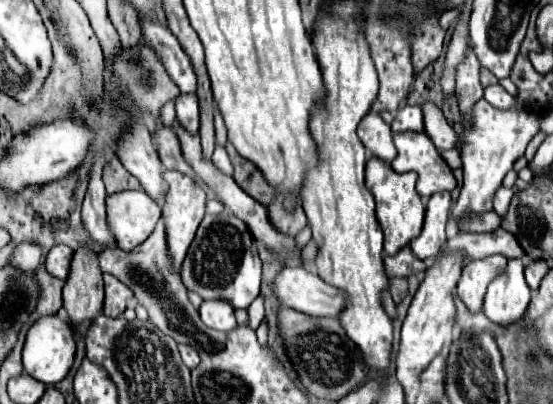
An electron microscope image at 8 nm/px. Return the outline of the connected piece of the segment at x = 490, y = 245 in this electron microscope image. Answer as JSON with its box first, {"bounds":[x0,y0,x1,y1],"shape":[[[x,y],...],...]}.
{"bounds":[446,228,524,260],"shape":[[[502,228],[488,232],[488,234],[466,234],[466,232],[462,234],[460,232],[452,240],[448,240],[446,250],[452,250],[452,252],[464,250],[470,260],[486,258],[492,254],[502,254],[506,258],[524,256],[524,250],[522,250],[522,246],[518,246],[518,240]]]}

